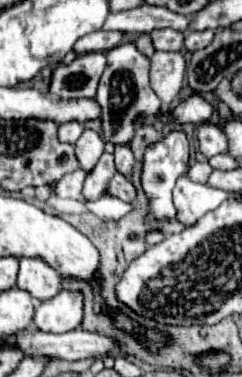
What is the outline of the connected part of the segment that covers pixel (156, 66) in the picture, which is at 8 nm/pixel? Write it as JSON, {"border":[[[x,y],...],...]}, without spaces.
{"border":[[[156,52],[150,66],[150,84],[162,104],[170,104],[184,82],[186,60],[180,52]]]}

